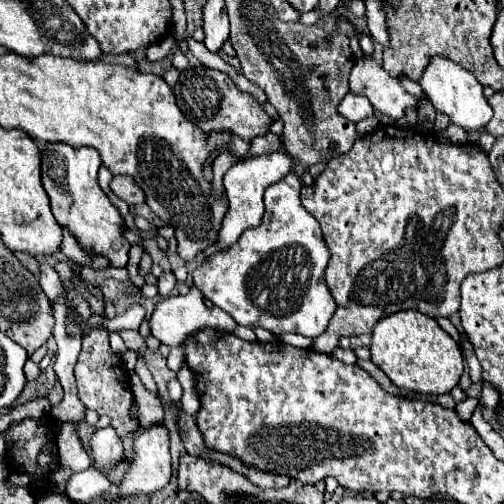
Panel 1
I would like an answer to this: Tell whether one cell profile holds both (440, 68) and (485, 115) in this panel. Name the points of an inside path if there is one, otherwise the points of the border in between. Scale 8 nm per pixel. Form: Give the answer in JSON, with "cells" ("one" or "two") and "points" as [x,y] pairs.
{"cells":"one","points":[[464,90]]}

